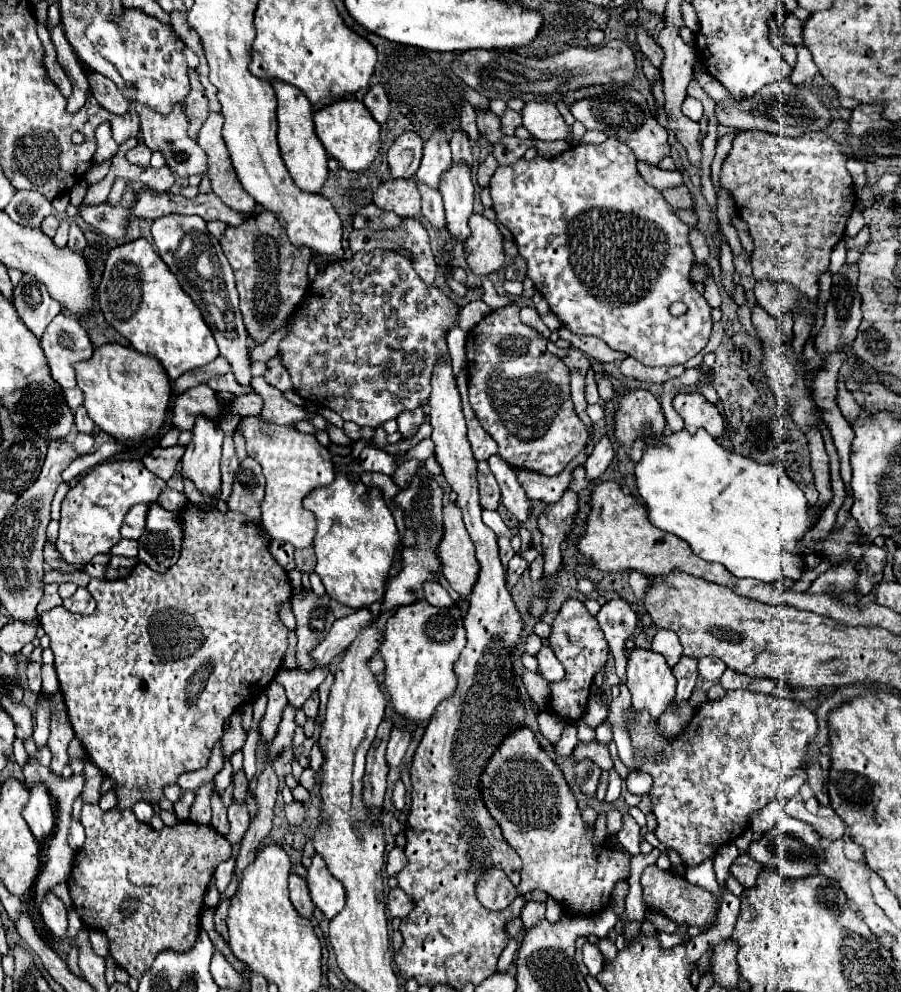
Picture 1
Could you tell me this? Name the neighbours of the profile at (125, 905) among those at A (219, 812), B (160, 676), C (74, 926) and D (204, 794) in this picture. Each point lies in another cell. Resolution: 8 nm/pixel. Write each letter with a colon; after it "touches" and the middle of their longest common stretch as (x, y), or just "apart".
A: touches (216, 830)
B: touches (123, 808)
C: touches (79, 917)
D: touches (198, 823)

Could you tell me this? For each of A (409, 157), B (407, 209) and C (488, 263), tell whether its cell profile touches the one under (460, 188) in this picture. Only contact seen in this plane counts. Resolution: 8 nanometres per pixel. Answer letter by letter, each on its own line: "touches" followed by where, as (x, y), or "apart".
A: apart
B: apart
C: touches (468, 227)

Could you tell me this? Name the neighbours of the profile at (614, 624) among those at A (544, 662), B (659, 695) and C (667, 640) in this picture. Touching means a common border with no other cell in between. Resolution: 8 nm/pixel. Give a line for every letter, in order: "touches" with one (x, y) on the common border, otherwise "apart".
A: apart
B: touches (625, 670)
C: apart

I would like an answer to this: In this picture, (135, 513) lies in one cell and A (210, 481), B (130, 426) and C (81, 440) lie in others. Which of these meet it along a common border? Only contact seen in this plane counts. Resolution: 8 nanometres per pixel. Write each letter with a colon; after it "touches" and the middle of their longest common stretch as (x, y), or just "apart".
A: apart
B: apart
C: apart

